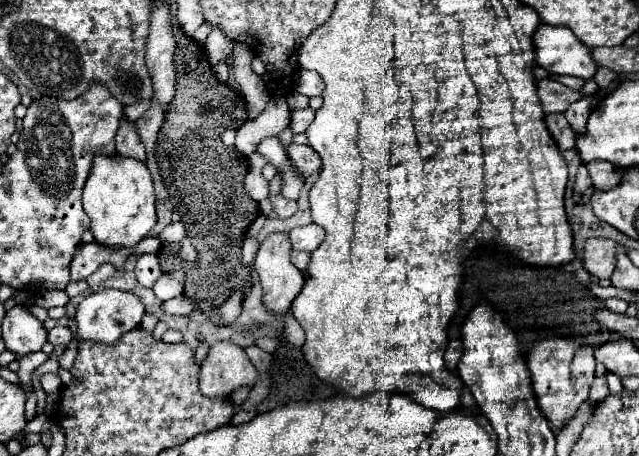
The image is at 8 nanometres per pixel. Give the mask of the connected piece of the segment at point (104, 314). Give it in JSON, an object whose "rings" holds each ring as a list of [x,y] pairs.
{"rings":[[[101,289],[97,293],[85,295],[77,307],[75,319],[79,325],[77,341],[101,341],[101,343],[115,343],[127,331],[139,327],[145,307],[141,299],[129,291],[119,289]]]}

